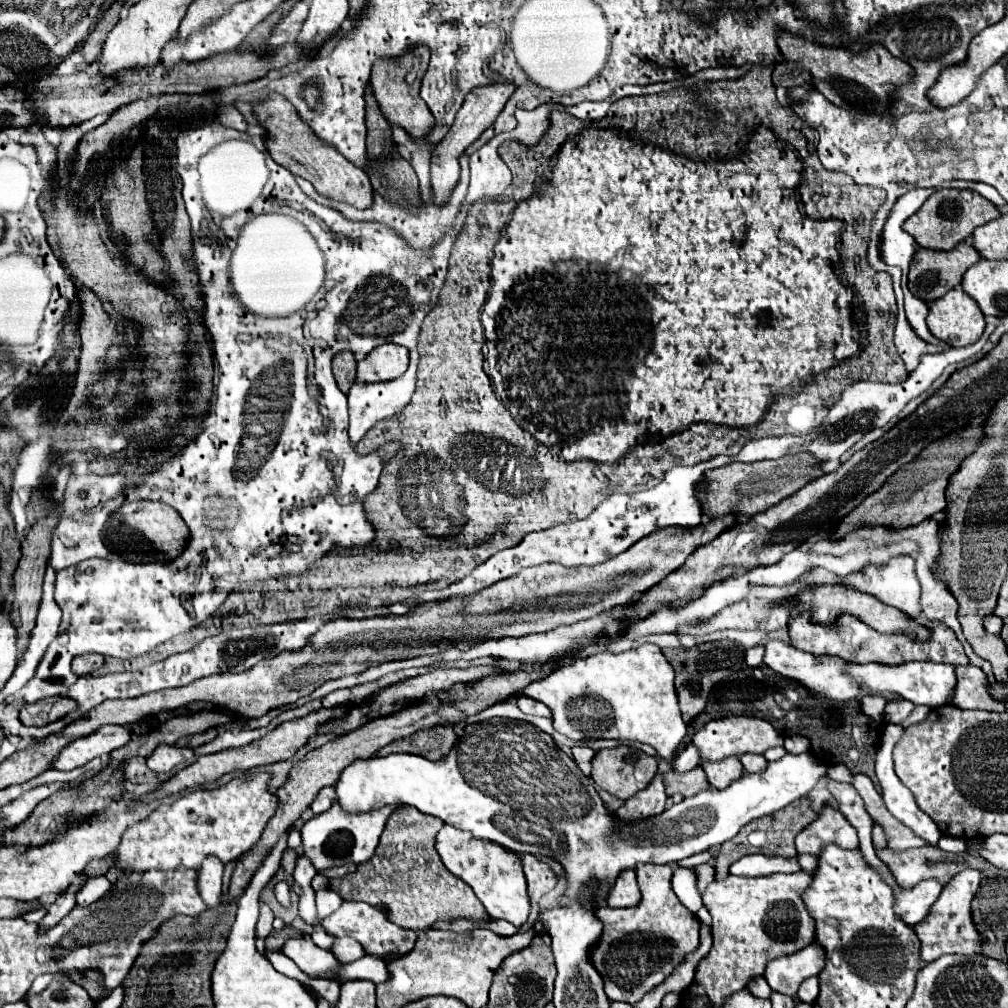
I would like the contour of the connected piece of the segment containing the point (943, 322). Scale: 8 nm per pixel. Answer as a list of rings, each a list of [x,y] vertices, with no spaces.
[[[953,288],[933,302],[927,326],[933,336],[959,348],[975,344],[981,338],[985,316],[963,288]]]

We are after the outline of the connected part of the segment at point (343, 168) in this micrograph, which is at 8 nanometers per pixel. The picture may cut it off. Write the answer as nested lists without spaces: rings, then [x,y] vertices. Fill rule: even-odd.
[[[273,94],[273,98],[255,104],[255,110],[259,114],[259,120],[263,122],[263,126],[269,130],[269,140],[267,140],[267,150],[271,154],[271,158],[275,162],[279,162],[281,166],[285,166],[289,172],[293,172],[295,176],[301,176],[305,180],[309,180],[315,190],[327,198],[339,200],[339,202],[347,202],[351,206],[355,206],[357,210],[365,210],[371,208],[373,204],[373,188],[369,182],[369,176],[357,168],[355,164],[347,162],[345,156],[341,156],[333,146],[321,142],[311,128],[299,120],[295,108],[279,94]]]

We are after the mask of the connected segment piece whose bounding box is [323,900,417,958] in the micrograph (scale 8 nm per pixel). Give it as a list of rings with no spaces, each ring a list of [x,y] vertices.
[[[353,900],[343,902],[339,910],[335,910],[331,916],[327,916],[323,920],[323,926],[335,938],[343,938],[343,936],[355,938],[365,948],[367,954],[377,956],[377,958],[391,958],[397,952],[405,954],[405,952],[413,950],[413,946],[415,946],[413,940],[417,940],[417,936],[413,936],[411,932],[395,926],[381,908],[371,906],[371,904],[363,904],[363,902],[353,902]]]

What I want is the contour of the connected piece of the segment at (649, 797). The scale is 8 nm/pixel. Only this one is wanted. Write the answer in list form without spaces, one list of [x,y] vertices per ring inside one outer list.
[[[659,772],[653,782],[641,790],[641,794],[635,794],[631,800],[625,800],[625,804],[617,810],[619,818],[625,820],[639,820],[639,818],[649,818],[653,814],[659,814],[665,810],[667,802],[667,792],[665,792],[665,778]]]

